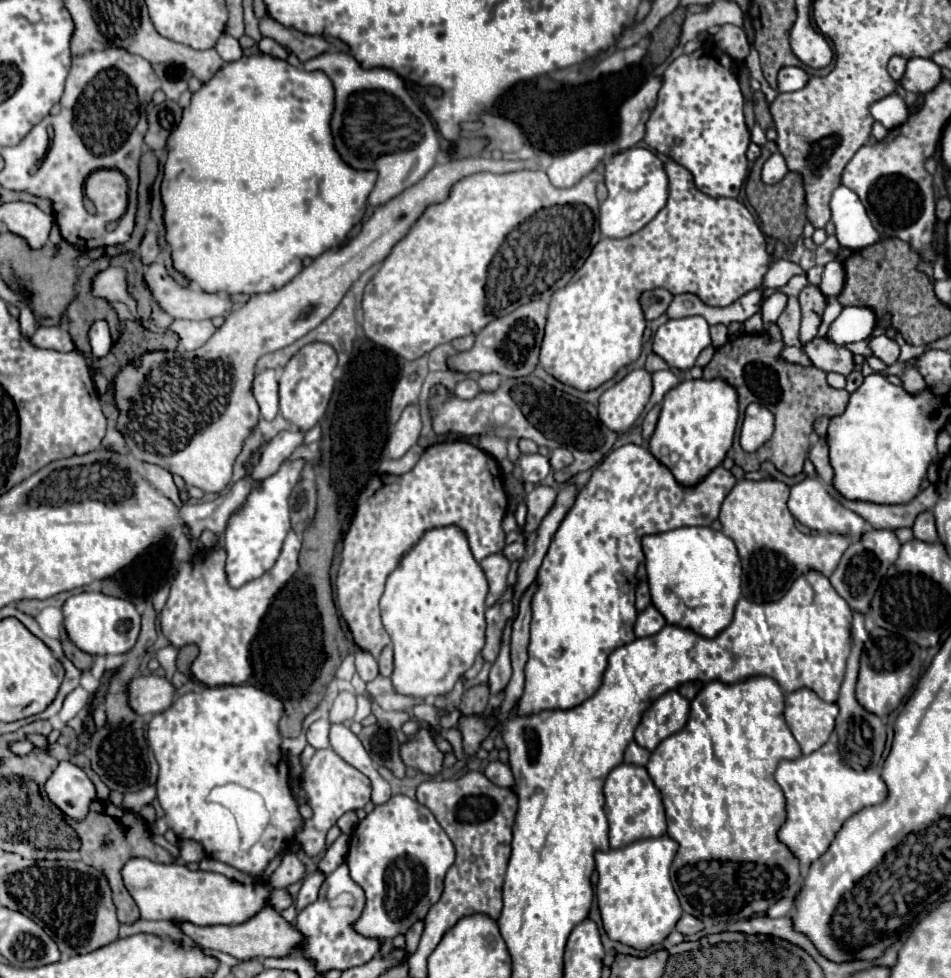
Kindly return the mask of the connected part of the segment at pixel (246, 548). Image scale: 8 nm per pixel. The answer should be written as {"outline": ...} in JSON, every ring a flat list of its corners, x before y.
{"outline":[[284,460,282,466,262,482,256,482,244,500,244,504,232,512,226,532,224,532,224,548,226,548,226,576,232,588,242,588,246,582,260,578,266,574,278,560,282,544,290,532,288,518,288,498,292,488,302,480,306,460]]}

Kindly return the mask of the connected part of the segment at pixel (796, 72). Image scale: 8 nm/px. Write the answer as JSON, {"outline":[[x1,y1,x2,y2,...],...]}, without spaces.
{"outline":[[782,68,778,74,780,92,794,92,808,84,808,74,802,68]]}

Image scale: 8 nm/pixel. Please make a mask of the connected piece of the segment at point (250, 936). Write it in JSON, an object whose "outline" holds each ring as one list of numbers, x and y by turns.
{"outline":[[272,908,260,910,248,924,240,926,196,926,188,922,176,922,180,930,194,940,196,946,220,950,230,956,236,956,240,960,252,960,252,958,268,958,268,956,290,956,296,948,296,944,302,940,300,932,292,924,288,924,278,912,272,912]]}

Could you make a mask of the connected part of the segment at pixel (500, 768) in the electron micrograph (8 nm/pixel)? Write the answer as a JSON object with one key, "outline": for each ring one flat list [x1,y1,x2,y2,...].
{"outline":[[492,762,492,764,488,764,486,770,484,770,484,776,486,776,492,784,496,784,496,786,500,786,500,788,512,788,512,786,514,786,512,772,510,772,510,768,508,768,506,764,502,764,502,762]]}

